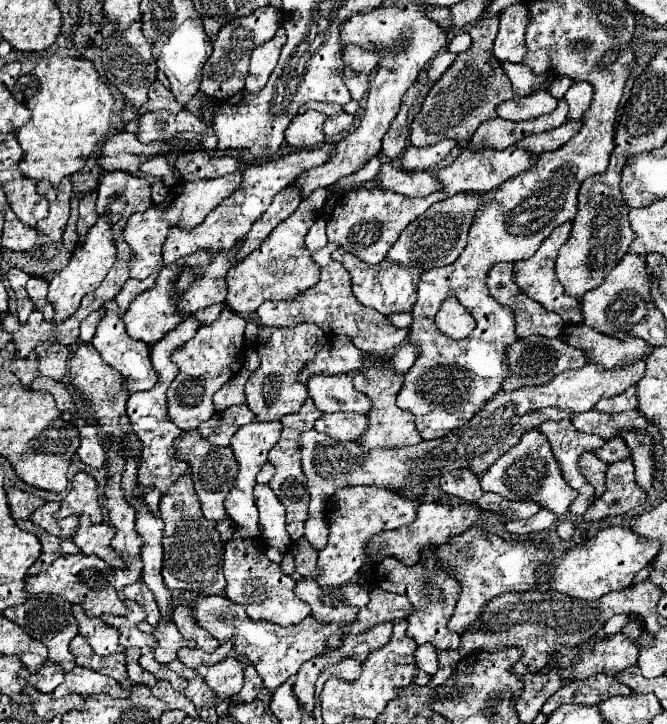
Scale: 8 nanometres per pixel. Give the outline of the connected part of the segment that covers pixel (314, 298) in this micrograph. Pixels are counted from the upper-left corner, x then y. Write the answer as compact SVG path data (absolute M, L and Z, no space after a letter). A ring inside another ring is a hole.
M327 244L325 248L313 252L311 254L313 260L321 266L321 280L315 286L311 286L307 292L299 294L295 300L263 302L257 308L259 322L263 326L273 326L273 328L285 328L285 326L297 326L301 322L313 322L319 328L323 328L323 332L327 332L329 336L343 334L343 336L351 338L351 342L357 348L361 348L363 352L371 352L371 354L393 352L395 348L399 348L399 344L403 344L407 340L409 332L393 326L387 320L387 316L359 304L359 300L351 292L349 272L339 262L331 260L331 252L337 248L339 248L337 244Z

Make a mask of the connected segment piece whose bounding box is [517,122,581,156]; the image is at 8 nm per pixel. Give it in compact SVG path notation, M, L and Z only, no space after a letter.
M565 122L551 132L525 136L523 140L517 142L517 148L523 148L527 152L535 152L535 156L539 156L543 152L551 152L551 150L561 148L579 128L581 128L581 122Z

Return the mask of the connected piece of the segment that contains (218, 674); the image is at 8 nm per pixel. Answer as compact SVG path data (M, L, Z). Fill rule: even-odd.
M231 656L229 660L223 660L217 666L199 666L197 674L221 700L235 696L243 686L243 666Z

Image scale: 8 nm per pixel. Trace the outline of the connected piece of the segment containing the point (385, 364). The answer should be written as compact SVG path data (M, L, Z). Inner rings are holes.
M375 358L375 362L369 368L363 368L363 372L357 372L353 376L353 386L357 390L361 390L363 394L367 394L369 400L373 402L373 410L367 414L369 416L369 430L359 440L359 444L363 448L411 446L421 442L421 436L419 436L419 432L415 428L415 416L413 414L405 414L405 410L401 410L395 404L397 394L399 394L399 390L403 386L403 380L405 380L403 374L395 374L393 372L389 358Z

